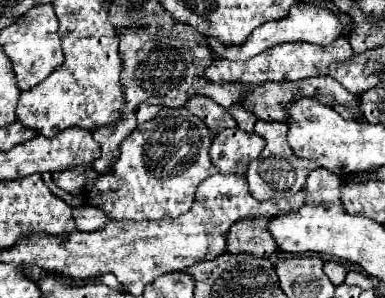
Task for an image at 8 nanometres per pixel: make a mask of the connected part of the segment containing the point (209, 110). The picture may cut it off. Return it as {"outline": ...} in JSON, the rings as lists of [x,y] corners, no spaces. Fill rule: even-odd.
{"outline":[[[193,97],[189,99],[187,103],[189,111],[197,117],[203,119],[203,123],[209,127],[209,129],[215,129],[215,131],[221,131],[221,129],[227,129],[227,127],[235,127],[235,119],[229,117],[227,109],[223,109],[219,103],[215,103],[213,99],[209,97]]]}

